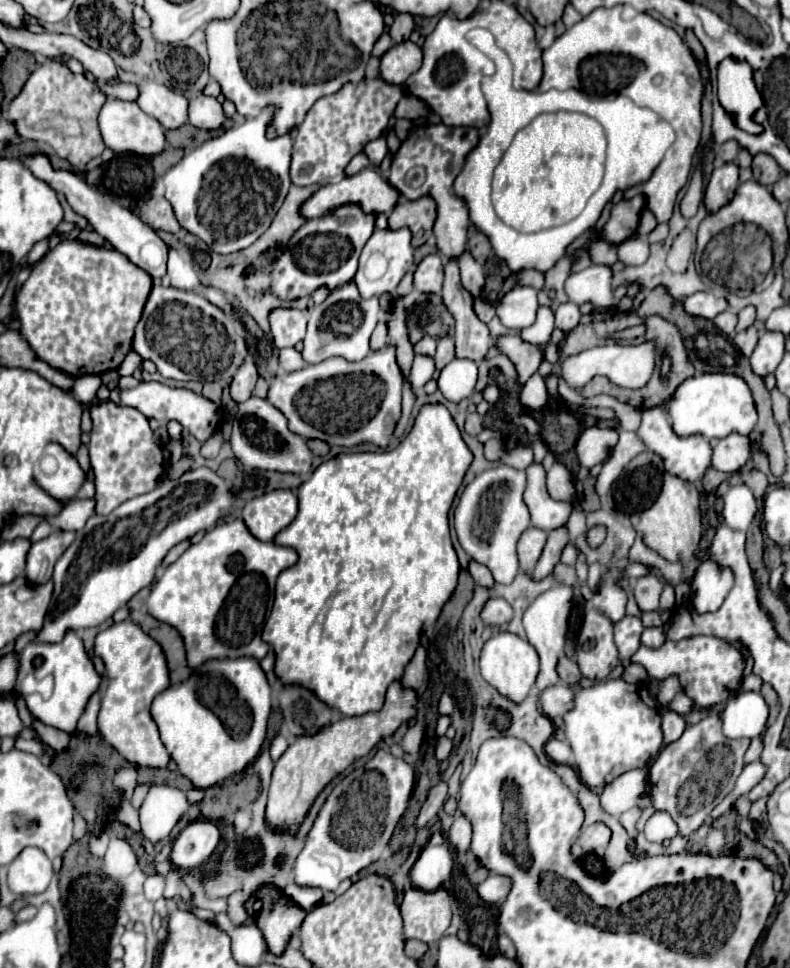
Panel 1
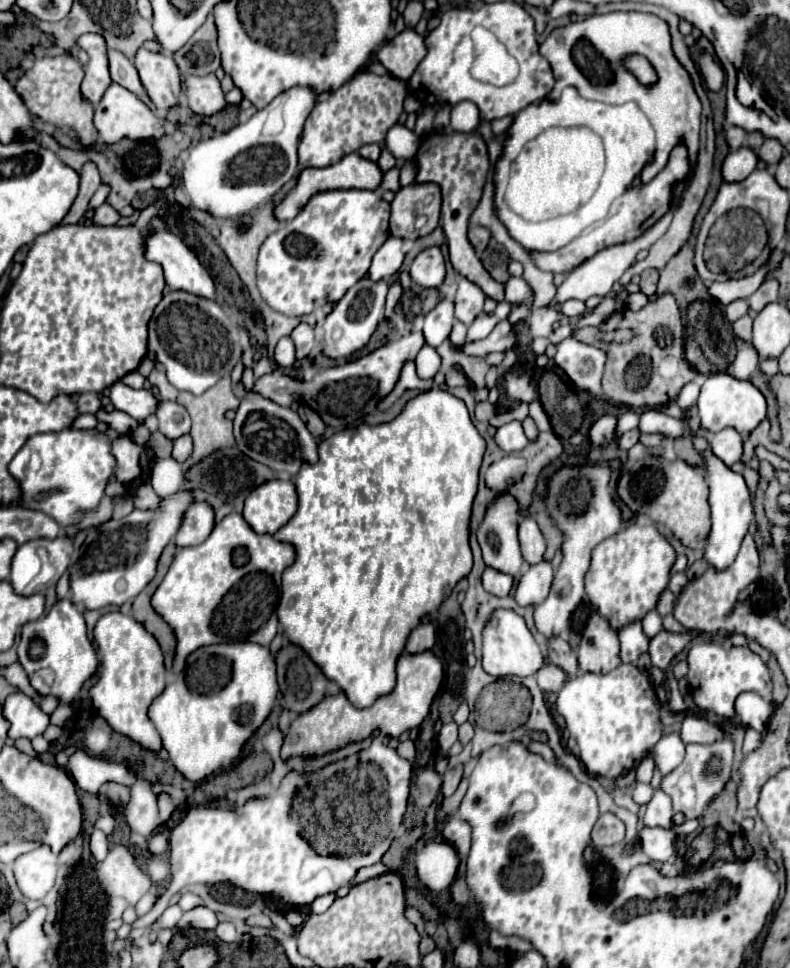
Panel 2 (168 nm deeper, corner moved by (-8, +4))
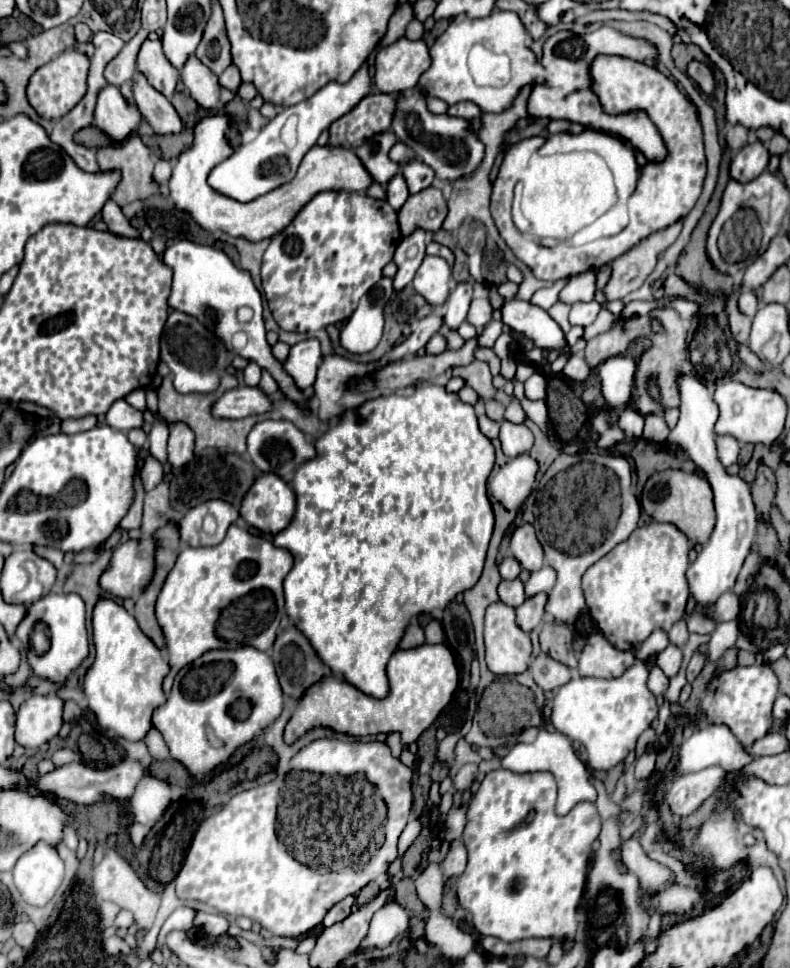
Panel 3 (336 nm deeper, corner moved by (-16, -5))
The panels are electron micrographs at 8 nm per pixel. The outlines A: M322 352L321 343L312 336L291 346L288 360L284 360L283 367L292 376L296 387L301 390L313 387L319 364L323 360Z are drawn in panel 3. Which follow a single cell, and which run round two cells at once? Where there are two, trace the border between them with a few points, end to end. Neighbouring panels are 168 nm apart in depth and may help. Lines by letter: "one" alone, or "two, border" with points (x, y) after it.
A: one

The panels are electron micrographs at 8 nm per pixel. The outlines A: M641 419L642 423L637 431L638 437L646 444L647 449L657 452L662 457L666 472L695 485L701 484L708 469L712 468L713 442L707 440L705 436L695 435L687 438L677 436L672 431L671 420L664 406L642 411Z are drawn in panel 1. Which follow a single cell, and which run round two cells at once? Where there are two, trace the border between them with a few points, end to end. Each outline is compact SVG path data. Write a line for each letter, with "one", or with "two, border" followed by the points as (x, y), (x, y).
A: one

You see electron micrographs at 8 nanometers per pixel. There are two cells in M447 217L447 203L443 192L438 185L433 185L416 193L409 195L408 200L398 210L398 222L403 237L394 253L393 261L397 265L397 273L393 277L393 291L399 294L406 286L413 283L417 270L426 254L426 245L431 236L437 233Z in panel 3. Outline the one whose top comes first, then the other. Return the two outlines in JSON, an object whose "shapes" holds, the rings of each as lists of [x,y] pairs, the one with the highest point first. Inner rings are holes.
{"shapes":[[[[433,185],[409,195],[408,200],[398,210],[398,222],[403,238],[416,229],[422,229],[432,236],[437,233],[447,217],[447,203],[438,185]]],[[[416,229],[408,237],[400,240],[394,253],[393,261],[397,265],[397,273],[393,277],[393,291],[399,294],[406,286],[413,283],[417,270],[426,254],[426,245],[431,235],[422,229]]]]}

